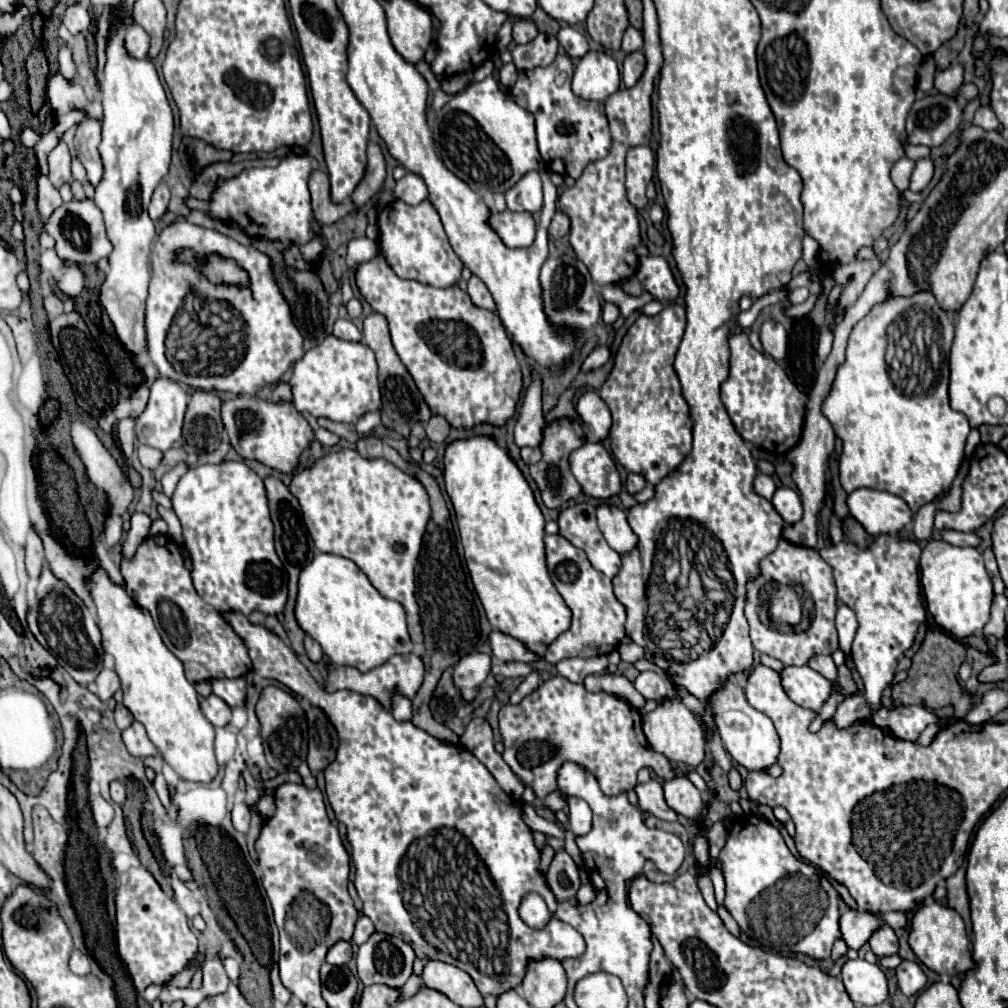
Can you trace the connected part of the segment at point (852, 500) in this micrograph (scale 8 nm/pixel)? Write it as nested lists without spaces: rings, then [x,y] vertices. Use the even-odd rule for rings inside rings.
[[[861,488],[849,494],[847,504],[849,512],[873,536],[897,534],[913,522],[913,512],[907,502],[889,492]]]

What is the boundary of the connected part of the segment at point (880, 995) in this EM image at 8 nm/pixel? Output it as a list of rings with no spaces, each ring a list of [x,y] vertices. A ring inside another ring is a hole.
[[[847,960],[843,966],[843,984],[853,1002],[875,1006],[887,1000],[889,988],[887,978],[879,964],[869,964],[867,960]]]

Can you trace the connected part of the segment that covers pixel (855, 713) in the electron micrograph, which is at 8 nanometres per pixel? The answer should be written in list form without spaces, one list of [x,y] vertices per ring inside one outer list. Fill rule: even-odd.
[[[853,694],[853,696],[845,698],[843,704],[839,704],[839,708],[835,710],[831,722],[833,722],[839,730],[843,730],[843,728],[849,728],[851,724],[863,720],[865,716],[869,716],[869,704],[865,702],[863,696]]]

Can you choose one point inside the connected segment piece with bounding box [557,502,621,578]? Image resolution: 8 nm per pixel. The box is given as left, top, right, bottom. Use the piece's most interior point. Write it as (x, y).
(578, 524)

